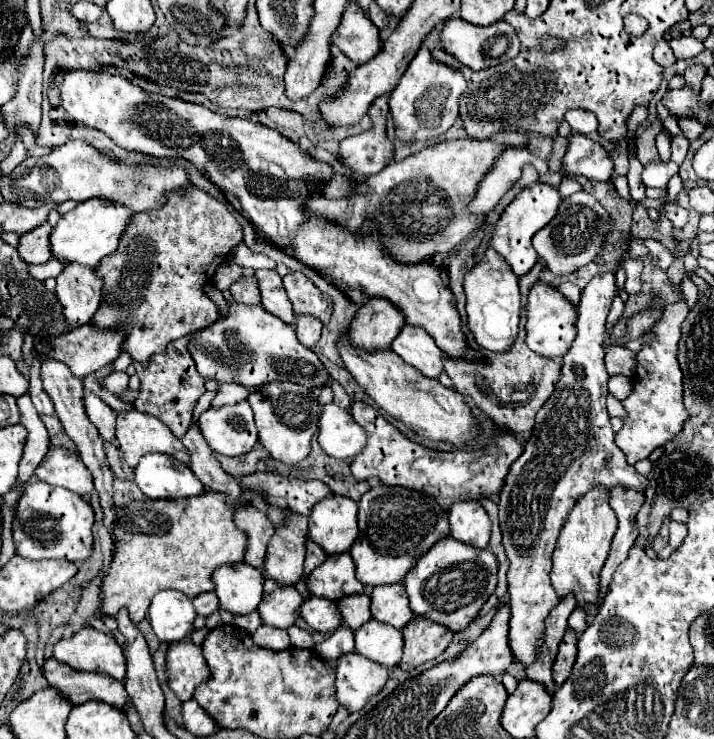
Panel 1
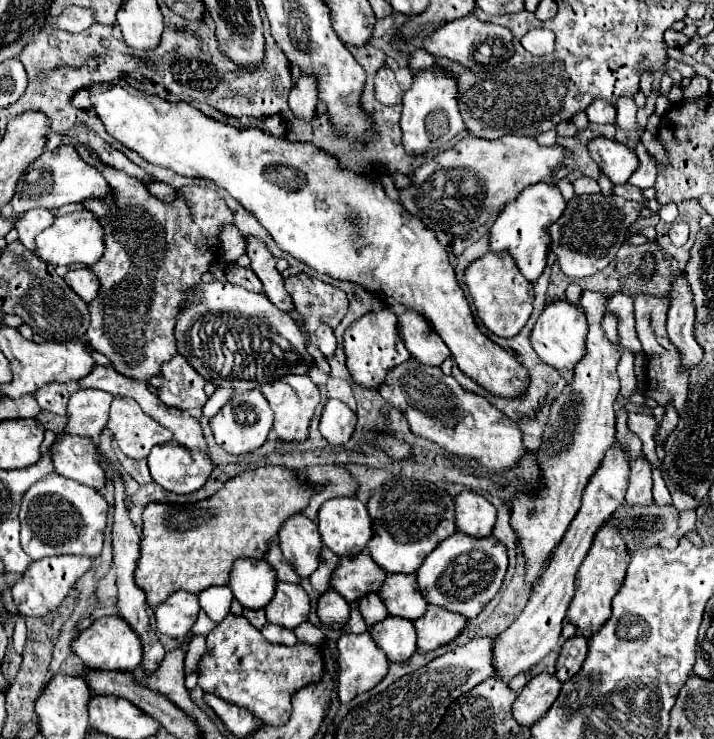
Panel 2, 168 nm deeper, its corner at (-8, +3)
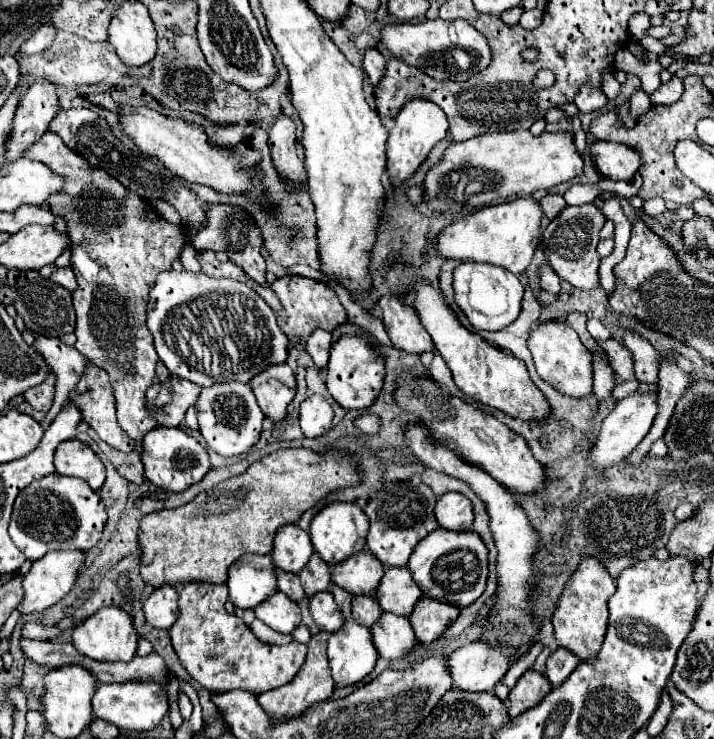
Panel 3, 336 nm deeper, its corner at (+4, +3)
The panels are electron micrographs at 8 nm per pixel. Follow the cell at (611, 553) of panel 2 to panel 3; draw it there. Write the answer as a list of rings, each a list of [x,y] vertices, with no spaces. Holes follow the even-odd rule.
[[[584,558],[574,572],[572,580],[566,584],[566,590],[560,598],[558,610],[552,618],[556,644],[570,650],[580,660],[592,660],[600,652],[604,634],[608,628],[608,598],[614,594],[614,580],[606,568],[596,558]]]

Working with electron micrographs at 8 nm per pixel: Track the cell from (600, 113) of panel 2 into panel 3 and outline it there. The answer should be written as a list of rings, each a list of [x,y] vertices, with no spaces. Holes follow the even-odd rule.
[[[582,86],[580,92],[574,98],[574,104],[578,106],[580,112],[600,110],[600,108],[604,108],[606,102],[608,102],[606,94],[600,88],[596,88],[596,86]]]

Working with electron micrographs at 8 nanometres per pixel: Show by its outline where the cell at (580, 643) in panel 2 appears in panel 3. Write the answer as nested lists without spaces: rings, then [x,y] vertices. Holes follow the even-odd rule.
[[[558,648],[556,652],[552,652],[552,656],[548,658],[546,664],[546,676],[552,682],[552,686],[560,686],[572,672],[574,668],[580,664],[580,660],[574,658],[572,652]]]

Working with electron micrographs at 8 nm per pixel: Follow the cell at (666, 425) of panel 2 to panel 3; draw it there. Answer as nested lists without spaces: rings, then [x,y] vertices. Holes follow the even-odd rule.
[[[668,360],[668,362],[664,362],[664,366],[658,372],[658,386],[660,386],[660,390],[658,390],[658,414],[654,418],[650,432],[644,436],[640,446],[636,446],[636,450],[628,458],[634,466],[638,466],[642,462],[642,456],[650,450],[654,440],[664,436],[664,430],[668,428],[668,422],[674,414],[676,402],[680,400],[680,394],[684,394],[684,390],[688,388],[688,374],[684,370],[680,370],[674,362]]]

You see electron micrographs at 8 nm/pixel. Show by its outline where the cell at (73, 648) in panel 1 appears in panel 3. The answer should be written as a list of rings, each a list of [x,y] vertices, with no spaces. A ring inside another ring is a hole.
[[[106,606],[88,616],[84,622],[80,622],[72,632],[72,644],[74,648],[94,660],[102,662],[130,662],[130,658],[136,654],[138,648],[138,632],[134,628],[134,618],[130,612],[126,612],[120,606]]]

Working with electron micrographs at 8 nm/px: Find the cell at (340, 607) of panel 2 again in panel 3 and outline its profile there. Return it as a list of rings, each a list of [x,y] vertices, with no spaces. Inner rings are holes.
[[[318,592],[310,598],[310,612],[320,630],[336,632],[344,624],[342,610],[336,606],[330,592]]]

